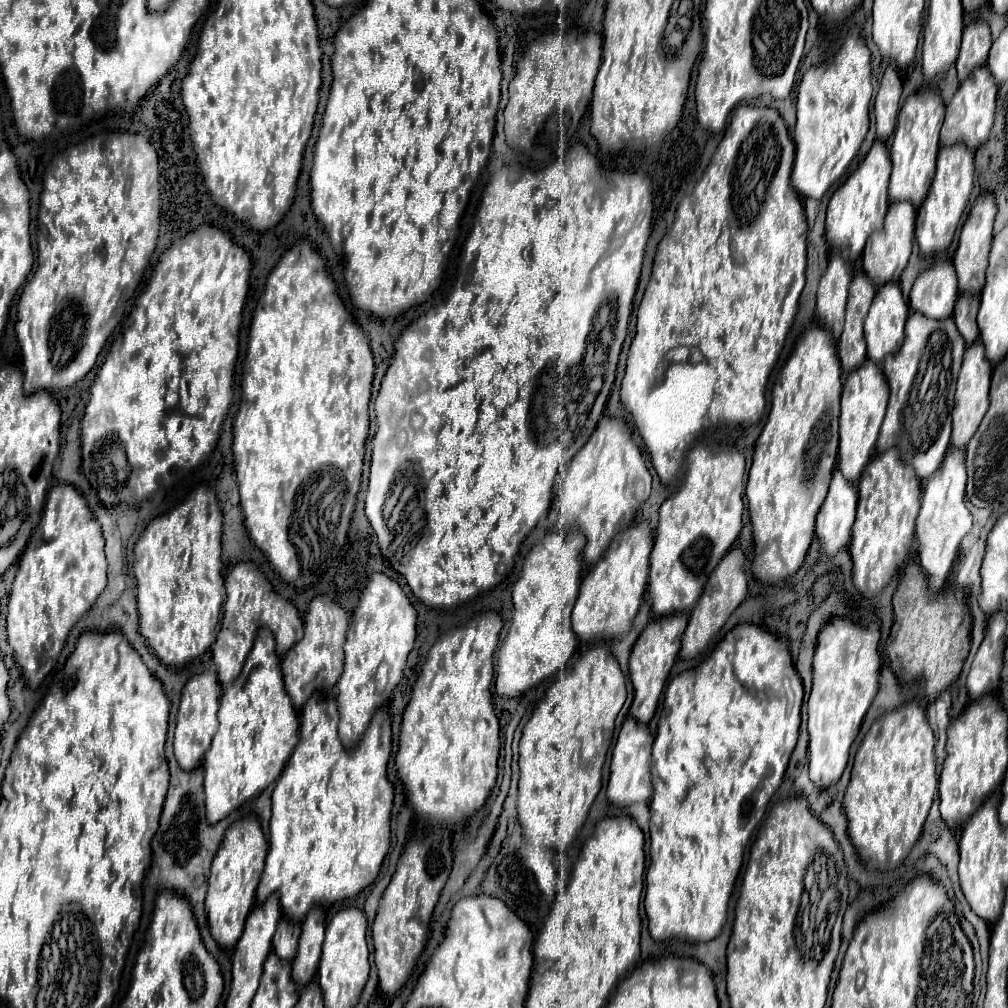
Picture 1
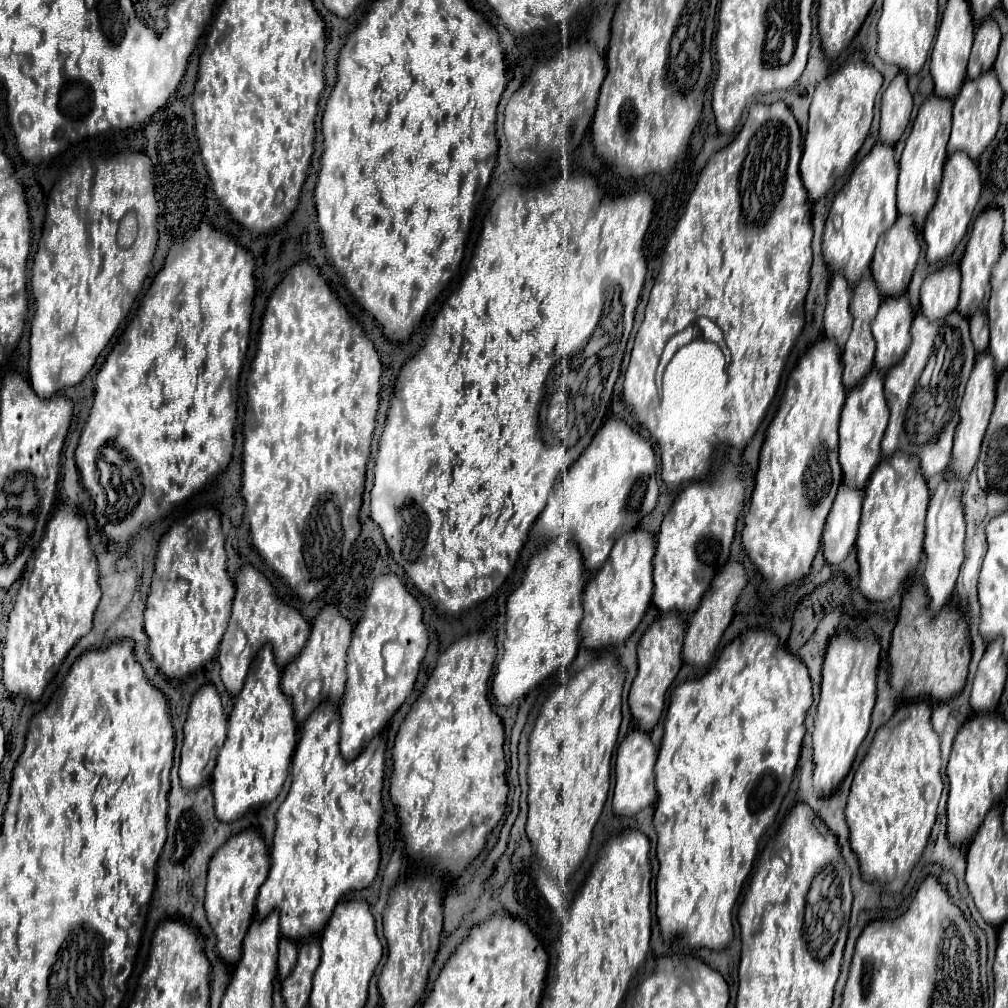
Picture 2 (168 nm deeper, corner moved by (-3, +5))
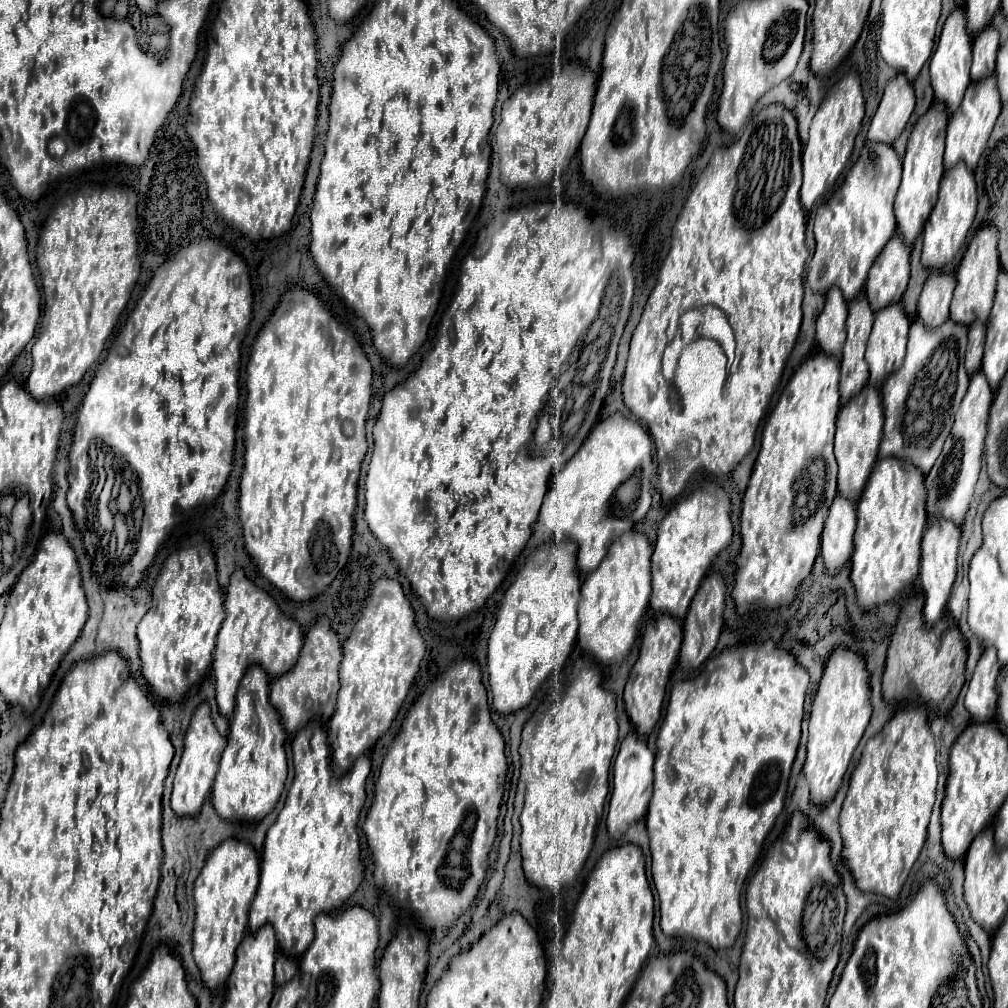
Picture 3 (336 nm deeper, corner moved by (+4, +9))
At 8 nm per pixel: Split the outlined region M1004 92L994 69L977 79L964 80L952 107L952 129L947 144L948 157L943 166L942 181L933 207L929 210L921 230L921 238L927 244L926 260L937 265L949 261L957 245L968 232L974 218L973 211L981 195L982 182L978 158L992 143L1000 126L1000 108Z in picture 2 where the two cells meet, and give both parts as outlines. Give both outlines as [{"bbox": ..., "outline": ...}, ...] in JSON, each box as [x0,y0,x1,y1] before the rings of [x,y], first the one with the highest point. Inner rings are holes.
[{"bbox":[947,69,1004,162],"outline":[[[994,69],[986,71],[977,79],[964,80],[952,107],[952,129],[947,144],[948,154],[962,151],[978,162],[982,151],[992,143],[1000,126],[1000,108],[1004,92]]]},{"bbox":[921,151,982,265],"outline":[[[962,151],[948,154],[943,166],[942,181],[933,207],[929,210],[926,221],[921,230],[921,238],[927,244],[926,260],[929,264],[937,265],[949,261],[957,245],[968,232],[968,227],[974,218],[973,211],[981,195],[982,182],[978,162],[971,159]]]}]

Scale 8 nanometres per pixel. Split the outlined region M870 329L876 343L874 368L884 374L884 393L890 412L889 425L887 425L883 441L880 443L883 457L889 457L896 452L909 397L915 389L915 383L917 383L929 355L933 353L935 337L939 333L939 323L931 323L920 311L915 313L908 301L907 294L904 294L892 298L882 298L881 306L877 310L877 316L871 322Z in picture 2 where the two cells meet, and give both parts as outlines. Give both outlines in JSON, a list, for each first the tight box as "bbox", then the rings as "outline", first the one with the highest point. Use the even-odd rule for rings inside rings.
[{"bbox":[870,294,914,374],"outline":[[[907,294],[882,298],[870,327],[876,343],[874,368],[881,374],[886,374],[890,367],[905,356],[912,341],[910,328],[914,314]]]},{"bbox":[880,311,939,457],"outline":[[[920,311],[916,312],[912,321],[912,327],[910,328],[912,341],[905,356],[884,374],[884,393],[886,400],[888,400],[890,416],[888,419],[889,425],[887,425],[887,429],[885,429],[883,434],[883,441],[880,443],[883,457],[889,457],[896,452],[899,433],[903,429],[903,417],[905,417],[905,411],[907,411],[909,397],[911,397],[911,393],[915,389],[915,383],[917,383],[917,379],[919,379],[919,375],[921,375],[921,371],[923,371],[929,355],[933,353],[933,345],[935,345],[937,333],[939,333],[939,323],[931,323]]]}]

